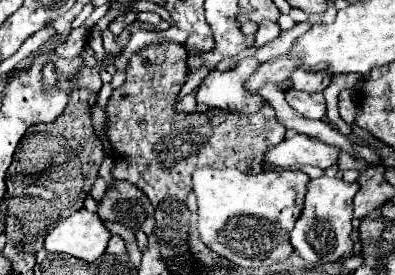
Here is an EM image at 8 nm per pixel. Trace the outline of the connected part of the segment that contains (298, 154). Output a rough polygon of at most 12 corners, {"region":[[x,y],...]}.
{"region":[[305,134],[265,148],[261,168],[327,168],[339,148]]}

